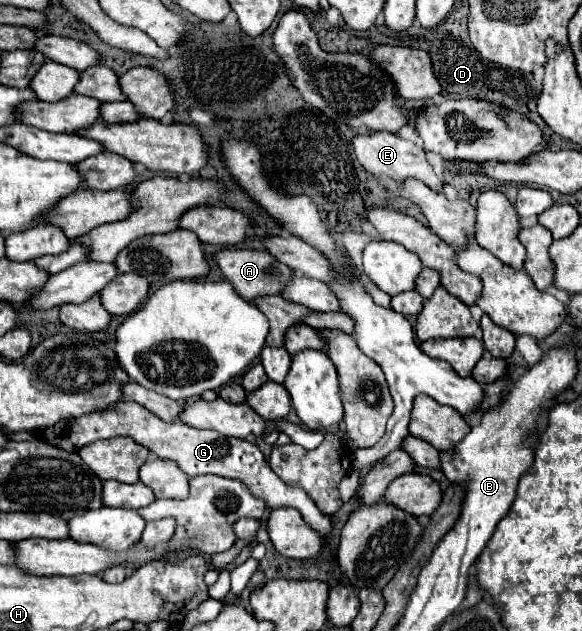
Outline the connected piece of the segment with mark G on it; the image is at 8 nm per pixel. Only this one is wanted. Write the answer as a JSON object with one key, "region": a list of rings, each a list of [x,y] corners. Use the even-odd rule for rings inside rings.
{"region":[[[123,399],[117,401],[115,405],[105,407],[105,409],[97,409],[93,413],[55,423],[53,427],[39,429],[39,437],[45,443],[49,443],[53,447],[59,447],[59,449],[65,449],[69,453],[77,453],[83,445],[89,445],[93,441],[107,439],[107,437],[121,437],[121,435],[131,437],[135,443],[143,445],[145,449],[155,453],[159,459],[175,461],[183,469],[183,473],[187,473],[187,477],[219,475],[219,477],[227,477],[227,479],[239,479],[239,481],[243,481],[243,485],[247,485],[247,489],[255,497],[263,499],[267,507],[271,507],[271,509],[281,507],[281,505],[295,507],[301,513],[301,517],[305,519],[305,523],[323,537],[325,547],[329,549],[329,537],[331,537],[331,531],[333,531],[331,517],[321,513],[317,509],[315,501],[311,501],[311,497],[307,497],[307,493],[303,493],[303,489],[299,489],[295,485],[285,485],[285,481],[281,481],[271,471],[271,467],[265,461],[259,447],[251,441],[225,437],[225,435],[215,433],[215,431],[195,429],[195,427],[189,427],[181,421],[165,423],[157,415],[153,415],[151,411],[141,407],[139,403],[123,401]]]}

